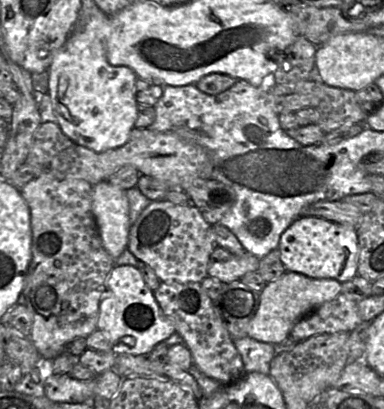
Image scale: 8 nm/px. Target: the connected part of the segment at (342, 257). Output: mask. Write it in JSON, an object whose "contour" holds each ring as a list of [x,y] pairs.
{"contour":[[[300,216],[282,233],[278,250],[287,272],[314,279],[334,279],[339,283],[357,275],[359,254],[357,228],[315,216]]]}

